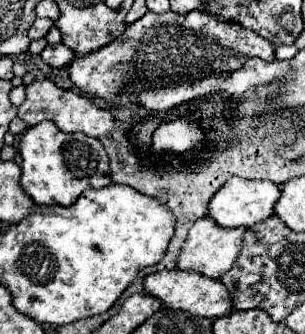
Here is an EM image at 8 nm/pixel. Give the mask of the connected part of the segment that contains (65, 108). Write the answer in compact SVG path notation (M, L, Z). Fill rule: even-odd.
M49 79L33 81L31 85L25 87L25 91L27 91L27 99L19 107L17 117L23 119L29 127L33 127L33 125L37 125L37 123L47 119L47 121L53 121L63 133L77 133L77 131L81 131L81 133L85 133L89 137L101 137L101 135L107 135L107 133L115 131L115 121L113 121L109 111L99 109L87 97L79 97L73 91L59 89Z

